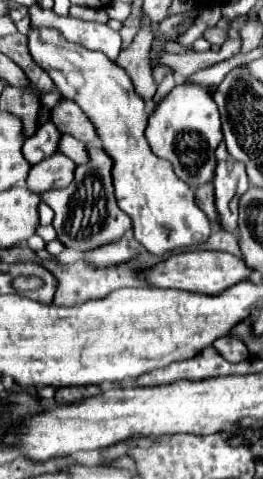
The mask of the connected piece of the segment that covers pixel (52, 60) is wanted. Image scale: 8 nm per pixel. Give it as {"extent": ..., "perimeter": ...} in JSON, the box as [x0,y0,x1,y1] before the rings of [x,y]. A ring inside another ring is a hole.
{"extent":[29,29,211,255],"perimeter":[[[31,29],[29,51],[53,79],[65,99],[73,99],[97,127],[105,153],[113,159],[113,185],[121,211],[133,221],[135,239],[153,255],[205,243],[211,235],[207,215],[197,207],[195,195],[175,173],[169,161],[153,155],[147,139],[145,101],[135,93],[125,69],[117,67],[99,51],[65,41],[55,29]]]}

